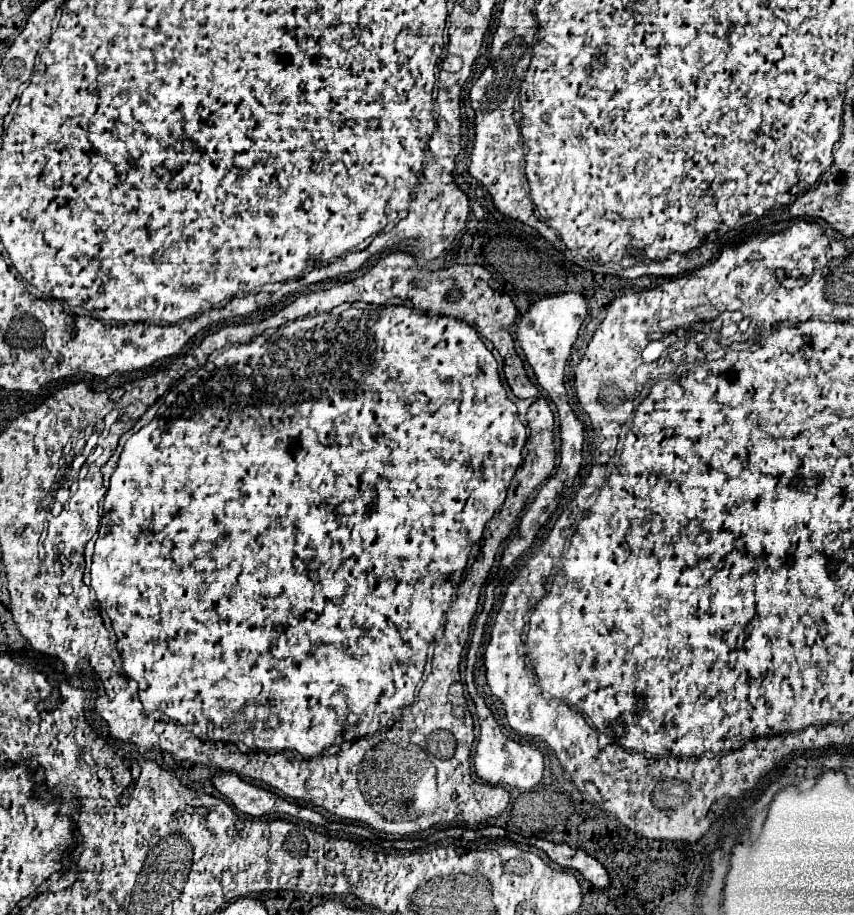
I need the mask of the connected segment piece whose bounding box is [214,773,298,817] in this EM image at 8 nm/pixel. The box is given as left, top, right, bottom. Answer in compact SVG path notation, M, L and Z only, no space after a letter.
M236 773L214 775L214 787L222 795L226 795L238 811L252 815L252 817L262 817L262 815L270 815L270 813L278 813L278 815L296 815L298 813L296 803L290 803L268 789L250 785L250 783L242 781Z

